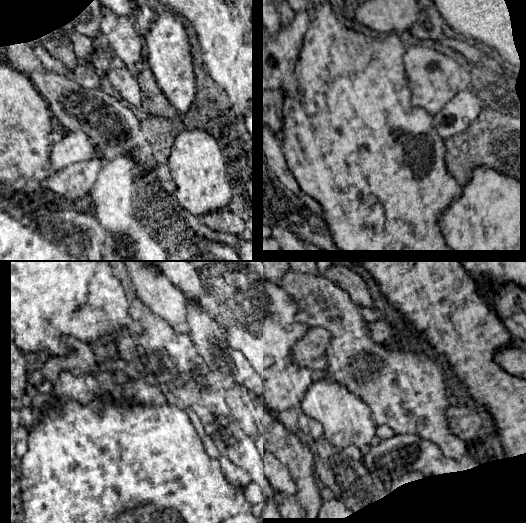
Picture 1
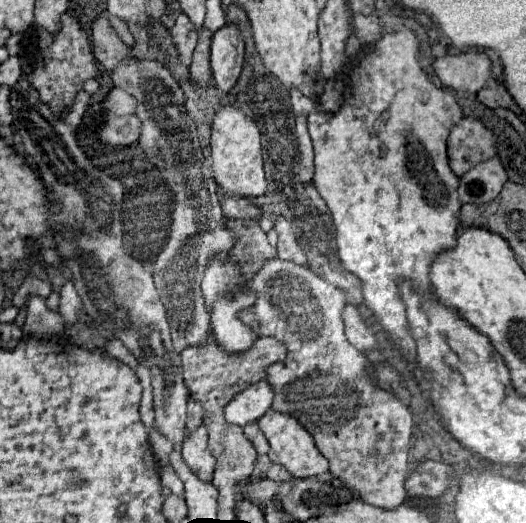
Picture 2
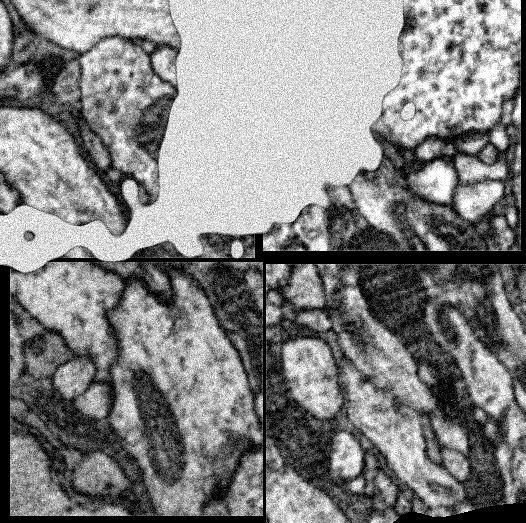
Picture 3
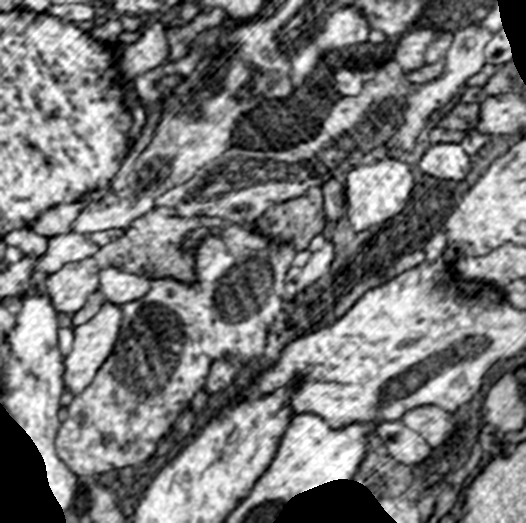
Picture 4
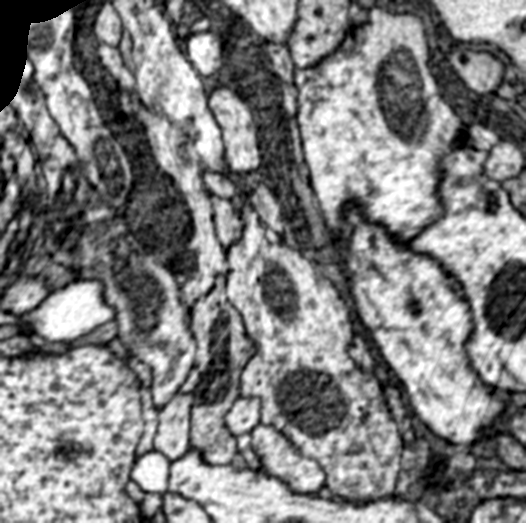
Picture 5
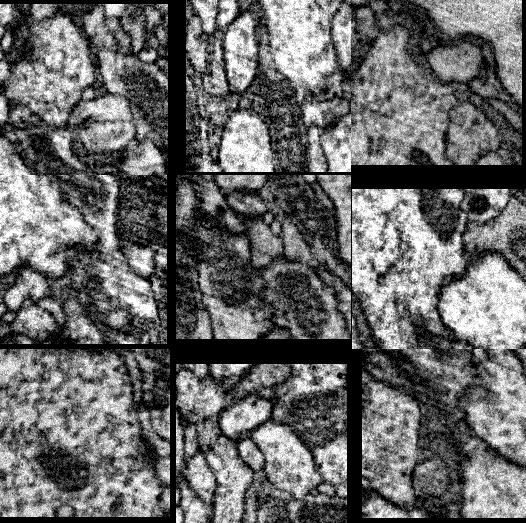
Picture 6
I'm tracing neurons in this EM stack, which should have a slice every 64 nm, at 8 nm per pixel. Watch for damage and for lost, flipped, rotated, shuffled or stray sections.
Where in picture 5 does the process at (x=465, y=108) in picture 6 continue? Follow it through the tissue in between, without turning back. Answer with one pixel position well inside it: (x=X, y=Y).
(x=481, y=138)

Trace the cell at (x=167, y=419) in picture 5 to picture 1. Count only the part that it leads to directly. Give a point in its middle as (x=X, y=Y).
(x=279, y=476)

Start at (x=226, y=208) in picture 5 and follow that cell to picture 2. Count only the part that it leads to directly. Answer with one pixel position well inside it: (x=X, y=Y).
(x=252, y=249)

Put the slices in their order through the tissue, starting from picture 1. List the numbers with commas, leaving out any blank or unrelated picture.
1, 6, 2, 4, 3, 5

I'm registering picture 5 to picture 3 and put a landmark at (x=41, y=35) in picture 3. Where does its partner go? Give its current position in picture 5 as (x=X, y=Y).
(x=433, y=519)

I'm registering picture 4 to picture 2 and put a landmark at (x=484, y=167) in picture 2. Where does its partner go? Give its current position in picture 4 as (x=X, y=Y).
(x=416, y=444)

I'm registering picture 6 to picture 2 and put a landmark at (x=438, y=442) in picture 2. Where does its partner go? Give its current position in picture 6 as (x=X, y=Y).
(x=449, y=436)

